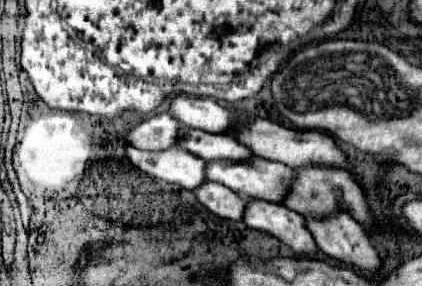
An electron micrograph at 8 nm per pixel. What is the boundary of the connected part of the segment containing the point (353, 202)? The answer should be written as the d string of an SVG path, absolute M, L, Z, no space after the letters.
M306 165L302 169L296 169L296 175L298 175L298 183L294 183L294 187L290 187L290 195L286 197L286 203L284 203L286 207L290 207L302 215L326 215L336 209L346 209L358 223L372 223L362 189L346 169L334 169L334 167L324 167L324 165Z

